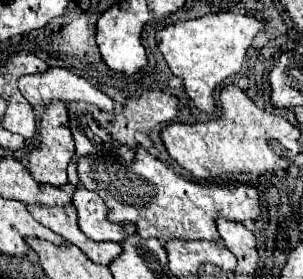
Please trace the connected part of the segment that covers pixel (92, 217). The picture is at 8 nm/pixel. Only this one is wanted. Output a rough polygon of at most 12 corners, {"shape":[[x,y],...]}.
{"shape":[[85,187],[73,205],[93,241],[121,243],[137,231],[109,223],[103,199]]}

